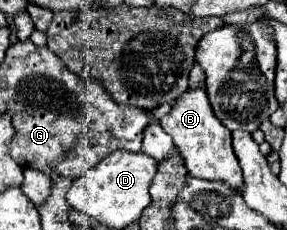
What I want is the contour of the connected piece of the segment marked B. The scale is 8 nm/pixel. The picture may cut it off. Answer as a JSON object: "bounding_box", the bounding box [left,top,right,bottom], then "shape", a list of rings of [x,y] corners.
{"bounding_box":[160,88,242,192],"shape":[[[194,88],[194,90],[182,92],[174,100],[170,112],[164,118],[160,118],[160,126],[164,128],[166,134],[172,136],[174,146],[178,148],[180,156],[184,158],[190,176],[204,178],[204,180],[220,180],[220,182],[226,182],[228,186],[232,186],[236,192],[240,190],[242,170],[240,170],[238,160],[232,150],[232,134],[214,116],[204,88]]]}

